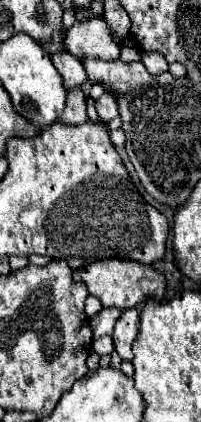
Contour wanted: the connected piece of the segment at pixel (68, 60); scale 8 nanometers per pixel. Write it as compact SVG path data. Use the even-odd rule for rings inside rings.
M54 53L52 59L54 59L52 63L56 65L56 69L58 69L62 79L64 79L66 91L84 85L88 75L86 75L82 63L74 55L70 55L70 53Z

